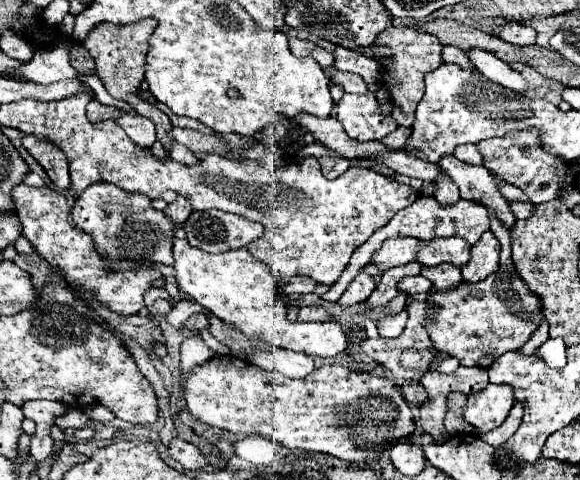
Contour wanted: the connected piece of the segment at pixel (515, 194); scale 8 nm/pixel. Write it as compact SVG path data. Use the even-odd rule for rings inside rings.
M494 177L494 179L496 179L496 185L500 187L502 195L504 195L508 201L522 201L522 203L530 203L530 199L528 199L528 195L526 195L524 191L520 191L520 189L516 189L516 187L508 185L508 183L498 181L498 177Z

